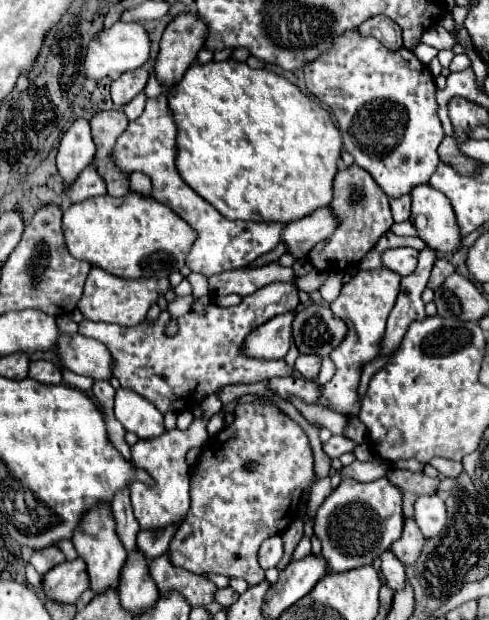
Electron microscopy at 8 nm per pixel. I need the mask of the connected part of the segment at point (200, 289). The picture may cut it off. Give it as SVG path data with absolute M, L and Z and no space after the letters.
M190 273L188 281L192 283L192 295L194 295L196 299L200 299L200 297L208 295L208 279L206 279L204 275L196 275L196 273Z

